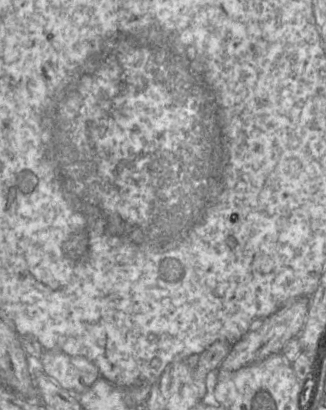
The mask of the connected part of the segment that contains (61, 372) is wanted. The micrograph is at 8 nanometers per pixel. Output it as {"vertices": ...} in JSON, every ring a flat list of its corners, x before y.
{"vertices":[[44,349,39,360,43,372,73,394,83,393,100,376,96,366,85,357,70,356,59,349]]}

